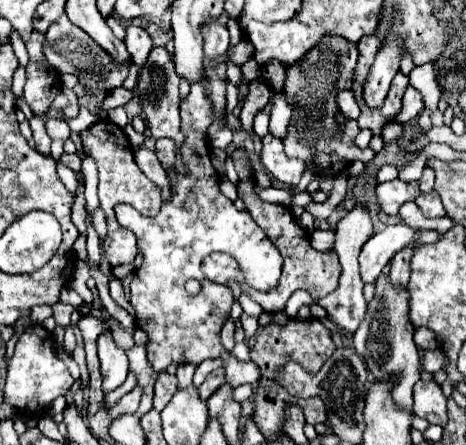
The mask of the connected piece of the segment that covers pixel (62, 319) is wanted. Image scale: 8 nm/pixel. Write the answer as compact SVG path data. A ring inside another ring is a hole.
M61 301L53 303L51 307L53 307L53 317L55 317L57 325L59 325L59 327L63 327L63 329L67 329L67 327L69 327L69 323L71 323L71 319L69 319L69 317L71 317L71 313L75 311L75 307L65 305L65 303L61 303Z

